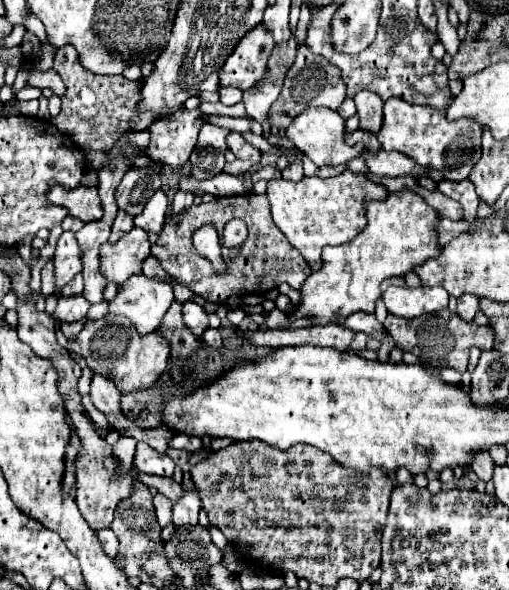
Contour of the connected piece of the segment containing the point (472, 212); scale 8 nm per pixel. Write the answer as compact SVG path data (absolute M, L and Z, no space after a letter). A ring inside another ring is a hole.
M441 180L437 186L439 186L439 190L441 190L445 196L457 200L457 202L463 206L463 210L465 210L465 220L473 222L473 220L477 218L477 206L479 206L481 200L477 198L477 192L475 192L475 188L473 188L473 184L471 184L469 180L461 180L461 182Z

